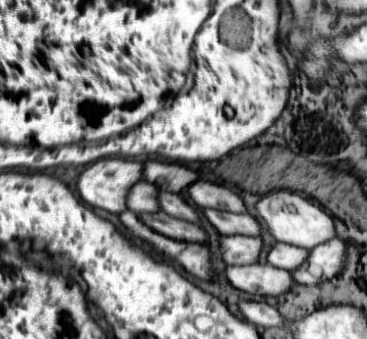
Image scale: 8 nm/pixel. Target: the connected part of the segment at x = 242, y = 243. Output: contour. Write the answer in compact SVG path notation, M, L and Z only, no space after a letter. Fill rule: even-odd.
M219 236L219 254L225 264L255 264L263 242L253 236Z

